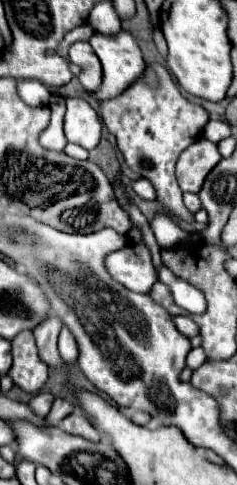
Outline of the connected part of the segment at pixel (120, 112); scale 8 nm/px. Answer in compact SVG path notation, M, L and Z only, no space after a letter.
M155 63L155 65L151 65L151 67L153 67L153 69L157 71L157 75L159 75L159 89L151 89L151 87L145 83L145 79L139 79L139 81L133 83L127 91L123 91L119 97L113 97L113 99L101 103L101 119L103 119L105 127L115 135L117 147L119 147L119 151L123 153L127 165L129 165L133 171L141 173L145 179L149 179L149 181L155 185L155 189L157 189L157 203L159 203L163 209L171 211L173 215L177 215L177 217L181 217L181 219L185 219L185 221L193 221L193 213L183 205L183 195L181 195L181 189L179 189L179 183L177 183L177 177L175 177L175 161L177 161L177 157L179 157L191 143L195 143L195 141L199 139L203 127L205 127L207 121L209 121L209 115L207 115L207 111L205 111L203 107L189 103L189 101L179 93L179 87L173 83L169 71L167 71L163 65L157 65L157 63Z

